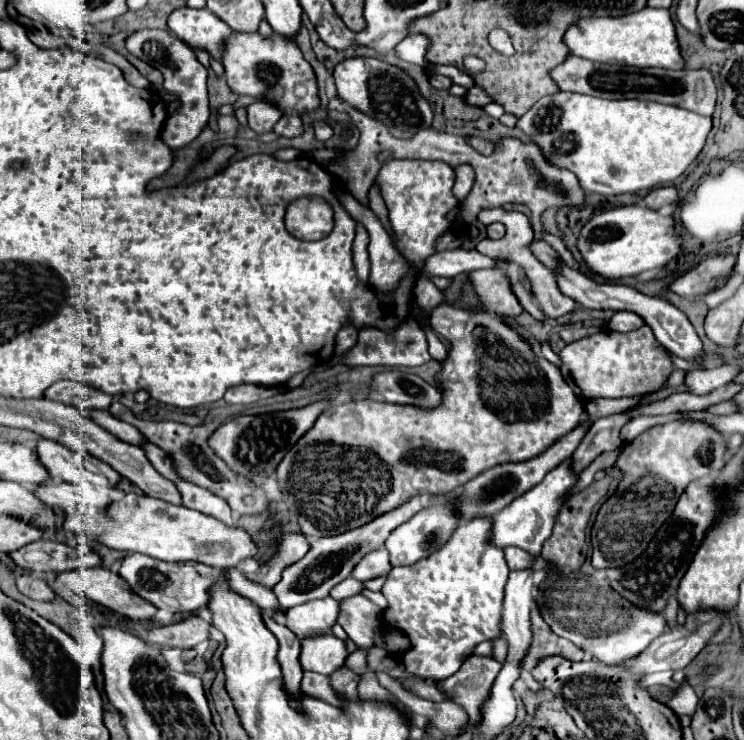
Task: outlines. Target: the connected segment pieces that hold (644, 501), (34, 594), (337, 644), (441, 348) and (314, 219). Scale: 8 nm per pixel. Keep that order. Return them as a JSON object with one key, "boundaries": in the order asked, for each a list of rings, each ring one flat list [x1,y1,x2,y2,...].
{"boundaries":[[[674,420,662,426,652,426,634,442,624,444,616,468,622,472,622,480,616,492,600,506,594,526,590,530,592,540,592,566,614,568,624,566,640,556,654,532,674,512,674,506,690,480,720,472,726,464,726,438,708,422]],[[22,572,16,576,16,586,22,594,34,598,34,600,52,600,54,598,54,592,48,588,48,584,36,576,36,574,28,574,28,572]],[[324,634,324,636,302,642,300,664,304,670,330,676,344,664,346,656,348,656,346,644,332,634]],[[426,332,426,336,428,336,428,344,430,344,430,356,434,358,434,360,446,360,446,354,448,354,448,350,446,350,446,346,438,340,438,336,434,334,434,332]],[[320,196,294,200,286,210,286,228,300,240,320,240,334,228,332,206]]]}

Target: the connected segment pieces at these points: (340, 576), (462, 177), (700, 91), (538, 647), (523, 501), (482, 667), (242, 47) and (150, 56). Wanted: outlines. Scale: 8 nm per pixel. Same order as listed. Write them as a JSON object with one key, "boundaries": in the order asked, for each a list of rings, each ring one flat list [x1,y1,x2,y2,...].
{"boundaries":[[[412,498,408,504,402,504,400,508,396,508,392,512,392,518,390,516,378,516,376,520,372,520,370,524,366,524,362,528,356,528,356,530,350,530,344,534,336,534,336,536,312,538,312,548,310,548,308,556,304,556,304,560,298,560,296,564,288,566,284,570,282,580,274,586,278,606,282,610,290,610,296,604,304,604,308,600,318,600,318,598,330,596,330,590,350,576,352,564,356,564,356,560,360,560,360,556,366,556,368,552,372,552,376,548,384,548,388,534,394,528,398,528,400,524,408,522,410,516,414,516,420,510,422,510,420,498]],[[463,164,455,168,454,196,456,198,466,198,468,192,472,190,475,181,473,168,468,164]],[[568,56,566,62,558,64,550,70,550,78,556,82,560,90,580,92,588,96,622,100,622,98,638,98,638,100,654,100,678,108,692,110,702,116,712,116,718,100,718,88,710,74,710,70,662,70,662,68,630,68,630,66,610,66,604,62,586,60,580,56]],[[538,608,532,610,532,634,534,634,534,640,532,640,532,648,528,652,528,656,524,658,524,668,526,670,532,670,532,664,538,660,538,656,562,656,566,660,572,660,572,662,580,662,584,660,584,652,580,648,576,648,572,642,556,636,548,624,544,624]],[[568,458,568,460,564,460,564,464,556,466,552,472,548,472,548,476,538,486,534,486,524,496,518,496,516,500,512,500,512,504,508,504,508,508,504,508,496,516,492,516,490,542,498,548,518,546,518,548,524,548,526,552,540,554,542,544,552,534,556,512,560,510,560,504,564,504,566,492,574,486,576,480,578,480,578,476,572,472,570,458]],[[470,656,462,664,460,672,440,682,438,686,448,692,452,702,466,708,472,722,478,722,480,704,488,698,492,680,496,678,498,670,500,670,498,660,486,656]],[[232,32,224,42,220,62,224,64,228,86,236,94,272,98,272,102,284,110,282,120,273,129,279,137,292,138,303,133,302,114,318,106,318,100,312,98,318,96,318,86,314,70,304,60,294,38,276,32,272,32,272,36,262,36,260,32]],[[138,30,132,32,126,38,126,48,140,60,144,60,146,64,154,66,156,70,160,70,164,74,164,90,170,94,178,94,180,96,180,106,174,114,168,116,168,120,164,122,162,128,162,140,172,148,178,150,186,144,190,144,208,124,208,118,211,111,208,101,208,92,206,92,206,78,208,78,208,70,196,60,194,50,182,42,176,34,172,34,170,30]]]}

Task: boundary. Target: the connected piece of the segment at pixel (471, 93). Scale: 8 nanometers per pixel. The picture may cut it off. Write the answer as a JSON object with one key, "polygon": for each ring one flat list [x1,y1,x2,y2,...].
{"polygon":[[472,86,472,88,468,90,466,98,468,98,470,104,476,104,476,106,486,106,486,104,492,102,492,98,490,98,480,86]]}

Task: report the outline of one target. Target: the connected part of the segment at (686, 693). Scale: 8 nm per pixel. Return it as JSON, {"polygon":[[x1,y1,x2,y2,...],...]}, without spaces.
{"polygon":[[684,680,684,682,676,688,672,700,668,702,668,706,670,706,678,716,682,716,682,714,692,716,692,714,696,712,696,704,698,704,698,696,694,694,692,686,688,684,688,680]]}

